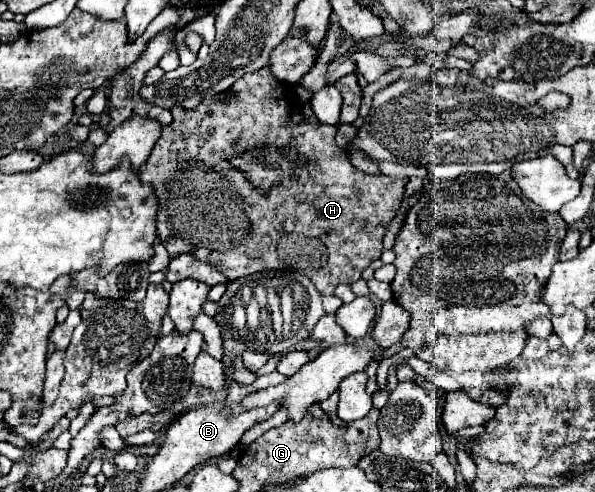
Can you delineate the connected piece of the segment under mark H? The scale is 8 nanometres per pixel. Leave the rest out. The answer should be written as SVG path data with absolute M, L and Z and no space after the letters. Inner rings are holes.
M270 66L244 74L244 78L232 86L232 98L226 102L224 98L212 96L196 110L170 110L174 122L162 128L162 136L154 144L152 154L146 160L146 168L140 170L140 182L154 188L158 202L158 238L166 246L170 258L190 252L202 262L216 266L228 280L262 270L292 270L308 276L320 294L334 294L338 284L358 282L362 278L362 270L368 268L372 260L380 258L384 250L384 234L402 204L408 180L356 170L348 154L344 154L334 142L336 126L314 124L300 110L302 106L296 98L294 86L276 80ZM262 146L276 146L278 150L284 150L284 158L290 162L302 160L302 166L294 168L292 178L272 186L268 192L258 190L246 176L242 176L242 170L228 162L244 152L252 152L252 148L254 152L256 148L260 152Z

